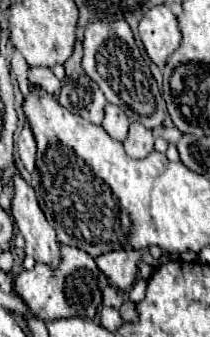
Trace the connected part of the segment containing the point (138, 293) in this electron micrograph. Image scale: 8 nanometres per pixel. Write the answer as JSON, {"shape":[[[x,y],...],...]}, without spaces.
{"shape":[[[137,279],[135,285],[133,285],[133,289],[129,291],[129,299],[133,303],[139,303],[145,297],[145,287],[147,287],[147,281],[145,279]]]}

